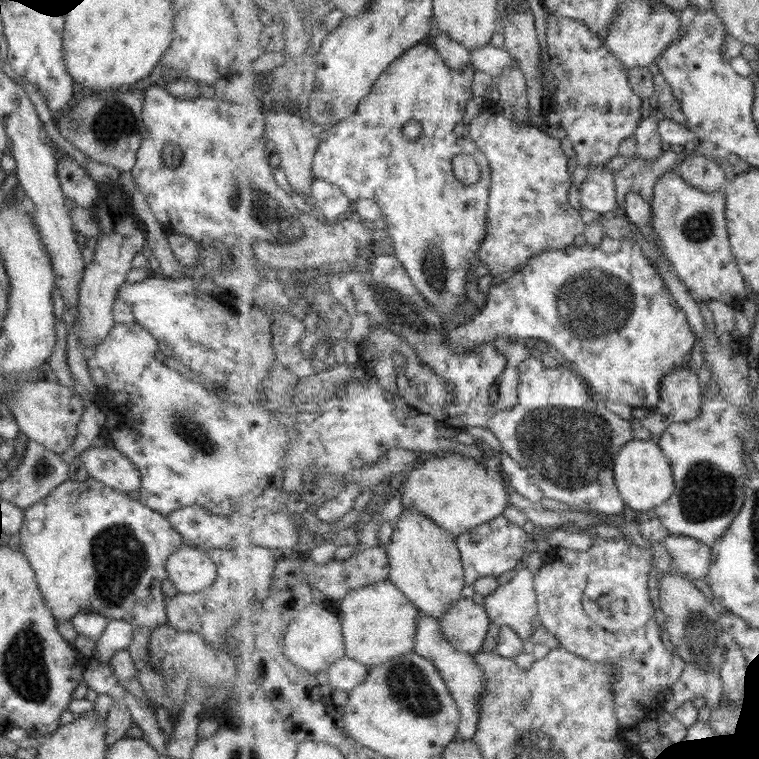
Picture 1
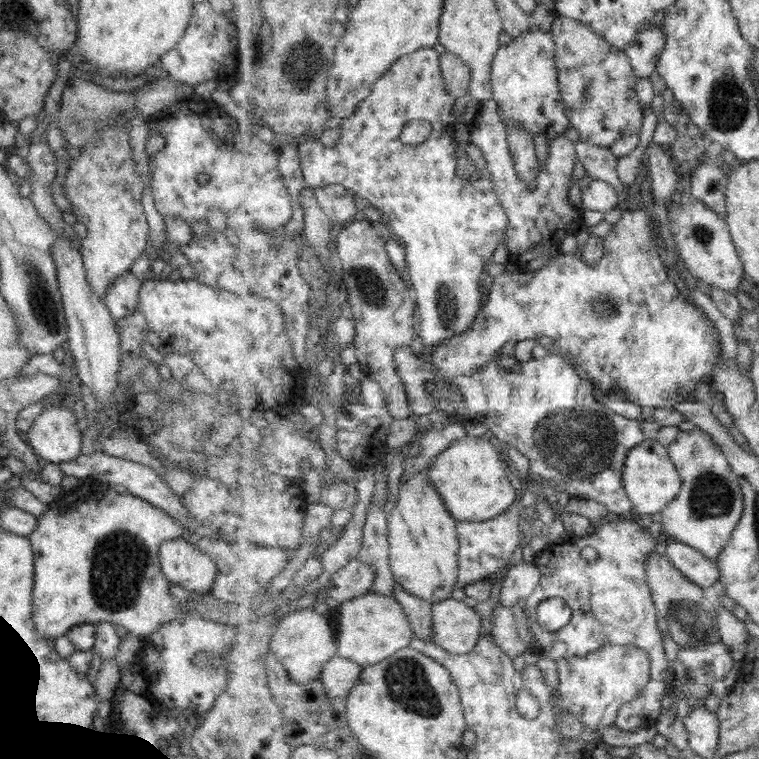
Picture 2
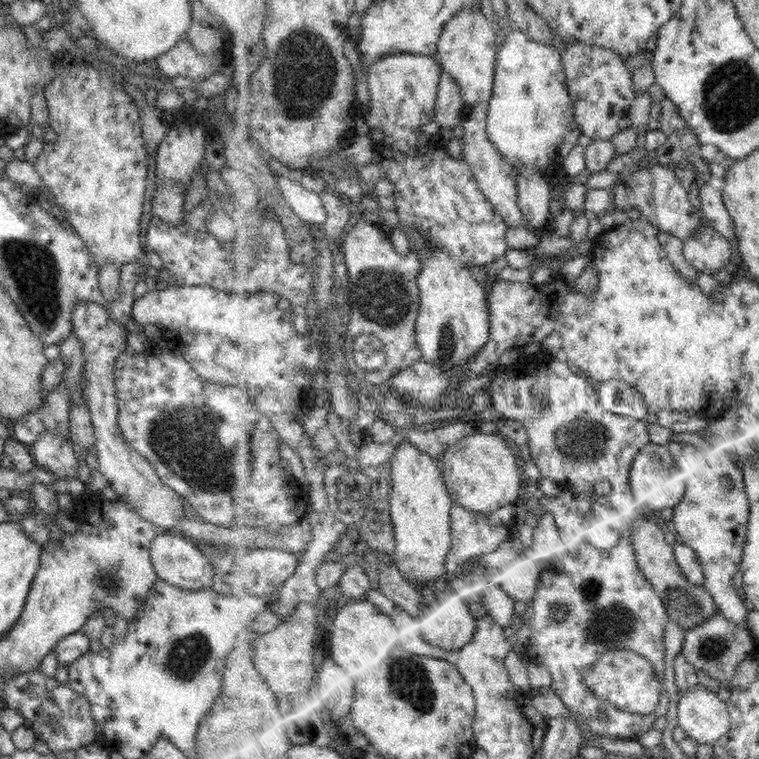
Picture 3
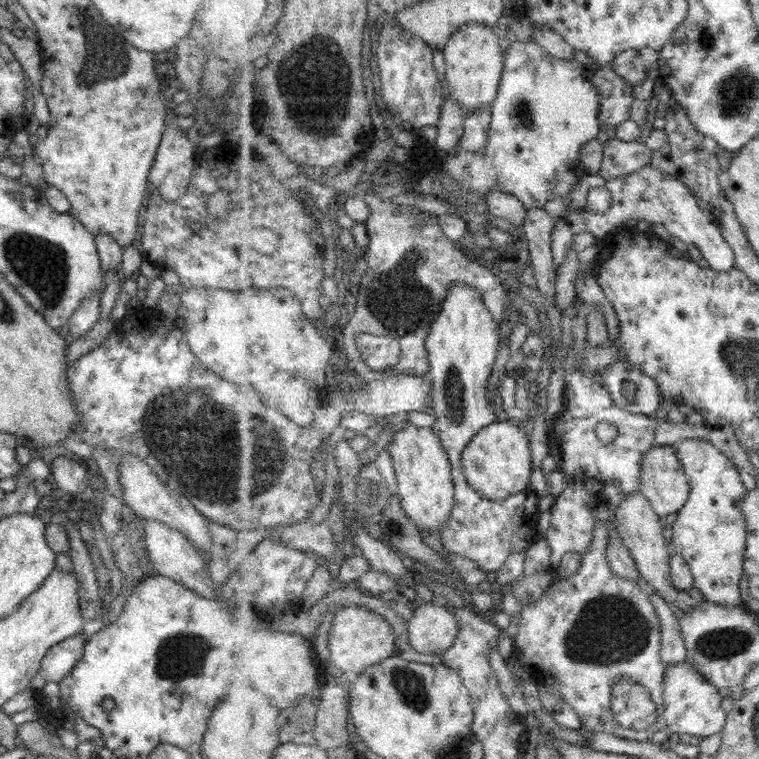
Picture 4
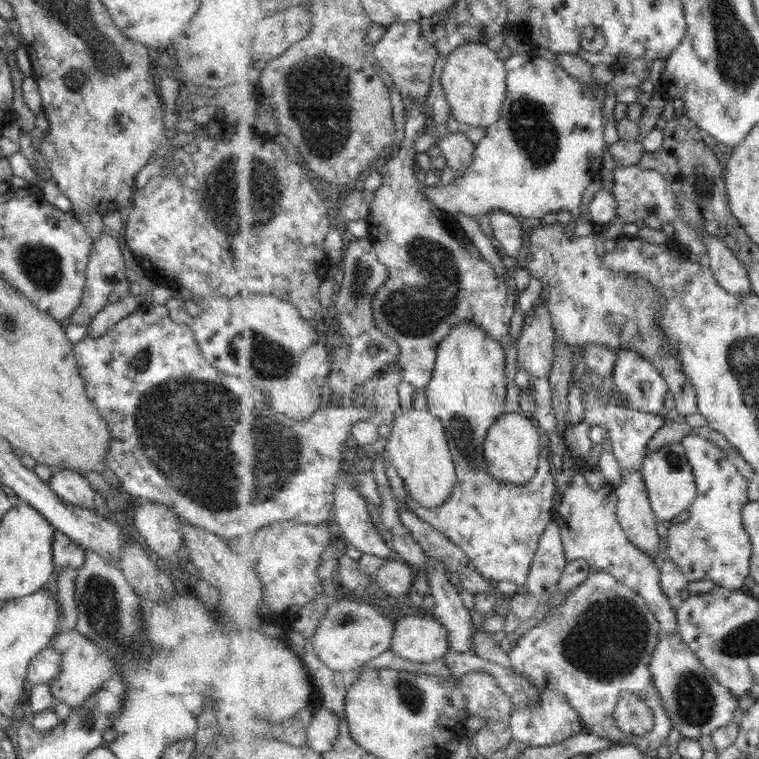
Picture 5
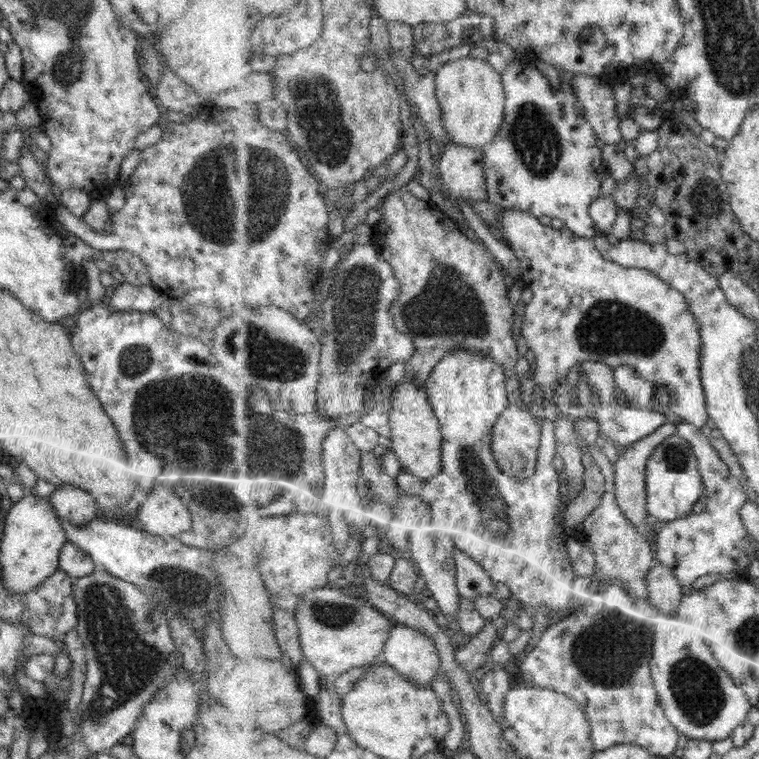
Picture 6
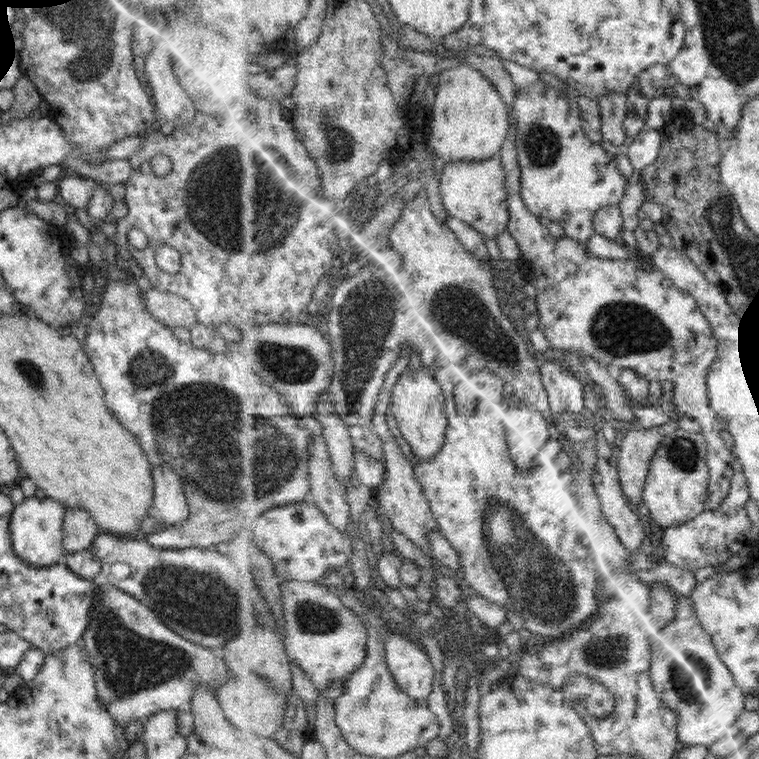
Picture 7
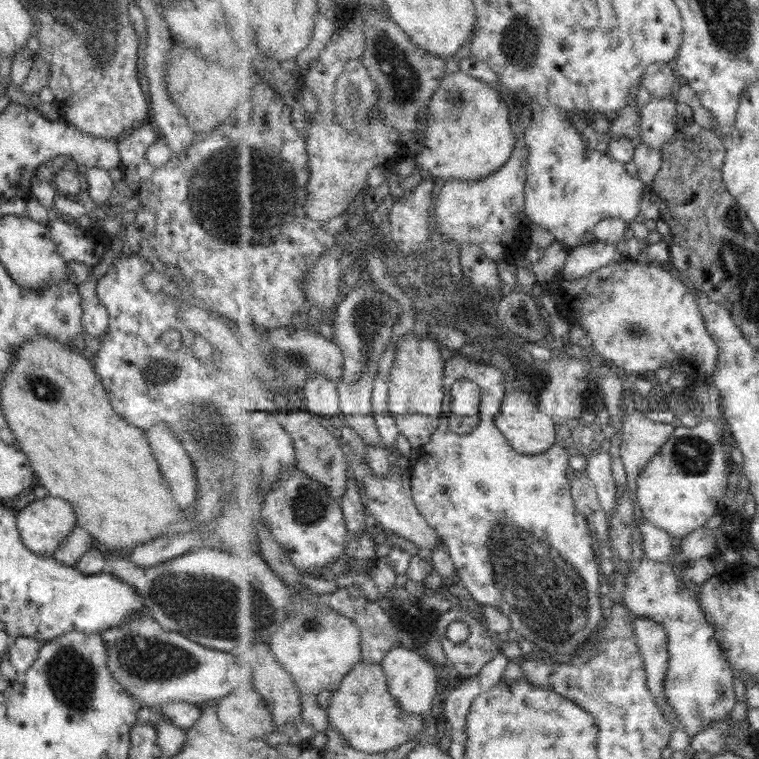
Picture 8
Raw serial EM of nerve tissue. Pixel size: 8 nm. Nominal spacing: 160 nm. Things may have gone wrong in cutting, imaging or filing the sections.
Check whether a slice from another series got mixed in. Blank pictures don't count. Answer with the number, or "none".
none

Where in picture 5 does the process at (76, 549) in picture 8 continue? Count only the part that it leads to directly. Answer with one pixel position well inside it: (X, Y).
(73, 488)

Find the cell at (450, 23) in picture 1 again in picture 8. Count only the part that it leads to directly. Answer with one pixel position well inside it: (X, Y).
(470, 136)

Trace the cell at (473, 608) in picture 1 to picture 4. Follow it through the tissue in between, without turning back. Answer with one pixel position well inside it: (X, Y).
(433, 629)

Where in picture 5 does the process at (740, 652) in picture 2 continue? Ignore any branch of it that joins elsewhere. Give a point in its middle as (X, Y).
(712, 545)

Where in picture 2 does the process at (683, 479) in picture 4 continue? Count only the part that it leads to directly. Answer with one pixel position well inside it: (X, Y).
(649, 476)

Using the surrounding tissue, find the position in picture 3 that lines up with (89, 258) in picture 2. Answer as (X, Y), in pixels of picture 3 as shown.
(85, 260)

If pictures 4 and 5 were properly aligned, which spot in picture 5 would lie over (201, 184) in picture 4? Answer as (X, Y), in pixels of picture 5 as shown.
(201, 184)

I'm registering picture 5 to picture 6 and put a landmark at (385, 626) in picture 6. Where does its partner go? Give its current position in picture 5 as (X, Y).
(381, 625)

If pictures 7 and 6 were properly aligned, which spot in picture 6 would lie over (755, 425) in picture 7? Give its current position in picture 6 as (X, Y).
(753, 427)

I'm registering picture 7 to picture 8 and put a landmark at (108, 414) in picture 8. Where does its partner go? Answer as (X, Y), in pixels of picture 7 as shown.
(110, 417)

